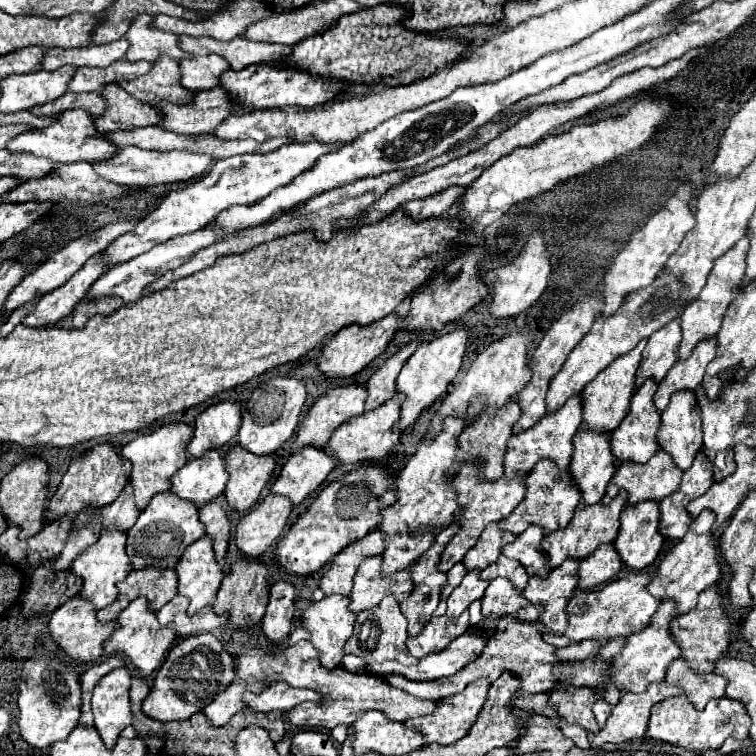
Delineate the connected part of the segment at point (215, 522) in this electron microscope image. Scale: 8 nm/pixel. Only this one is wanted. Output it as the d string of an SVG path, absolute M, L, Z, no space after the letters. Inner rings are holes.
M207 503L207 507L199 509L201 513L201 523L205 525L205 533L213 539L213 551L215 559L221 563L227 555L227 545L231 537L231 523L227 519L227 511L221 505Z

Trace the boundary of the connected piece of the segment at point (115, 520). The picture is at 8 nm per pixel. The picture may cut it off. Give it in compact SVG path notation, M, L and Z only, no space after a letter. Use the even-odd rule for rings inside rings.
M127 483L121 495L109 507L103 507L101 529L105 529L105 523L113 523L113 527L117 527L119 531L127 531L133 527L137 517L139 517L139 511L133 501L133 487L131 483Z

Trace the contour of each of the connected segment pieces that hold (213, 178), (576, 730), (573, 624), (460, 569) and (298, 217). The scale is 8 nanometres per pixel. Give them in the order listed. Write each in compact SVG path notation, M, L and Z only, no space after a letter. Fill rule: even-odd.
M289 143L265 155L253 153L219 159L217 163L213 163L211 173L195 183L189 183L185 189L167 195L153 213L149 213L133 227L133 231L119 235L113 243L109 243L109 247L101 253L101 259L107 267L115 267L117 263L125 263L153 249L157 243L165 243L165 239L173 239L173 235L187 235L197 231L199 227L205 227L205 223L213 221L221 211L225 211L225 207L257 203L257 199L265 199L265 195L269 195L273 189L283 187L297 175L309 171L309 167L313 167L313 163L317 163L321 155L327 155L327 151L337 151L343 145L347 143Z
M557 719L557 725L559 725L559 729L563 731L563 735L569 737L579 749L587 749L587 747L589 747L587 731L585 731L585 729L581 729L579 725L567 725L563 719Z
M639 571L639 573L627 573L629 577L611 581L609 585L603 585L591 593L577 591L569 599L567 615L569 615L569 627L563 635L545 635L543 639L553 647L567 647L573 643L581 643L587 639L595 641L611 641L617 637L627 637L635 631L641 631L649 625L653 613L659 607L659 599L649 595L647 583L651 581L651 573Z
M457 563L449 573L447 573L447 581L445 581L445 585L443 585L443 589L445 587L457 587L459 583L461 583L461 579L465 577L465 567L463 567L463 563Z
M393 171L393 173L385 173L385 175L377 175L373 179L361 179L357 183L349 183L349 187L335 187L333 191L325 191L321 195L317 195L317 199L311 199L307 201L305 207L301 209L295 209L287 215L281 215L277 221L271 221L271 223L265 223L261 227L249 227L249 231L239 231L237 235L229 235L229 239L221 239L221 243L213 243L213 247L205 247L205 251L197 251L197 255L193 259L189 259L189 263L183 263L181 267L173 269L173 271L165 271L165 275L161 275L161 279L157 279L157 283L153 283L153 287L149 287L151 291L157 291L157 289L165 289L171 281L177 281L177 279L183 279L183 277L189 277L201 269L207 269L215 263L215 259L219 257L225 257L225 255L235 255L235 253L243 253L243 251L249 251L261 243L269 243L277 237L285 237L285 235L291 235L291 233L301 233L301 231L313 231L317 239L321 241L327 241L331 239L331 233L333 229L337 229L337 219L339 217L355 217L359 215L361 211L365 211L373 201L377 201L389 187L393 185L399 185L401 181L405 181L405 175L409 175L409 171Z

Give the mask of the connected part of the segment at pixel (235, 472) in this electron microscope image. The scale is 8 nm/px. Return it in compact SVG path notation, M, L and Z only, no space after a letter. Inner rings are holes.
M235 445L225 455L225 465L229 471L229 485L225 487L227 505L235 511L251 509L257 503L263 487L269 483L275 467L273 457L257 457Z

